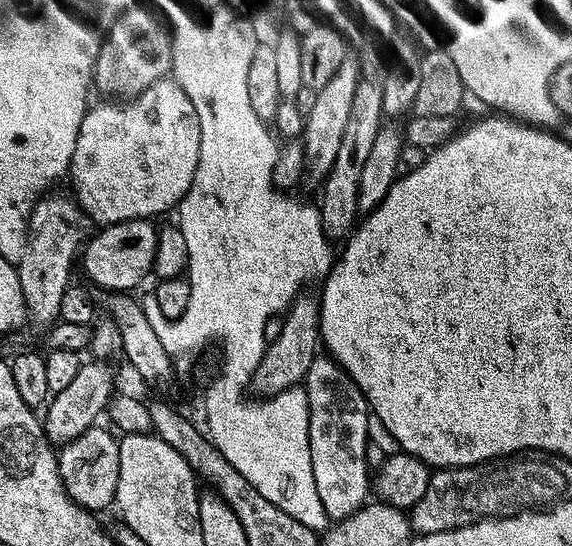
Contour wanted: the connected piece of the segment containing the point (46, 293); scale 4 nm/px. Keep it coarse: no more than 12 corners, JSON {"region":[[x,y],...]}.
{"region":[[45,195],[17,264],[29,319],[57,321],[84,211]]}

